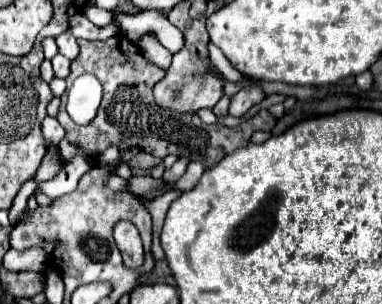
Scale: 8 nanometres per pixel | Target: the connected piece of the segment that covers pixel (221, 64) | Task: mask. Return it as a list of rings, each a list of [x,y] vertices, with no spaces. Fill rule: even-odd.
[[[212,43],[208,45],[208,51],[210,51],[210,61],[212,61],[212,65],[220,71],[220,75],[226,79],[226,81],[230,81],[230,83],[240,83],[240,81],[246,81],[248,77],[244,77],[240,71],[236,71],[234,67],[232,67],[232,63],[220,53],[220,49],[218,47],[214,47]]]

